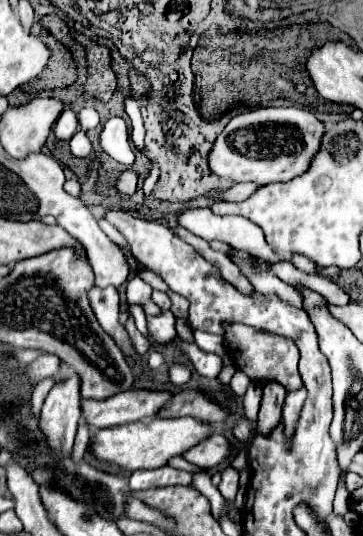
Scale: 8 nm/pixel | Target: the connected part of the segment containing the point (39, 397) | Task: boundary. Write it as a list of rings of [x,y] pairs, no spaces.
[[[46,378],[39,382],[32,393],[32,413],[40,415],[44,400],[50,389],[54,386],[55,381],[52,378]]]

